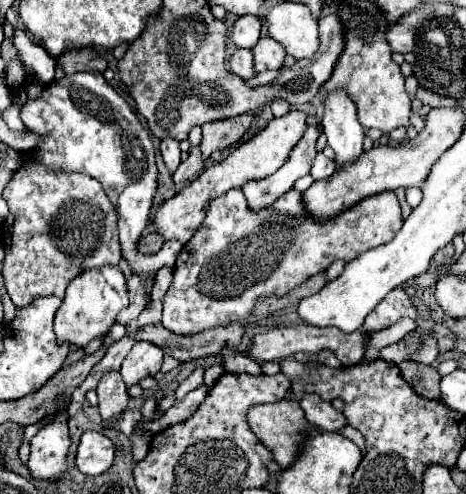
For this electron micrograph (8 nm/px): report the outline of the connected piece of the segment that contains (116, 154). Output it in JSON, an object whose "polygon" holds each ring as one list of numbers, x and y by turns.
{"polygon":[[76,73,66,75,58,83,52,81,44,87,40,99,28,99,22,105,20,117,28,131,44,137,30,155,32,163,44,163,52,169,78,171,102,183,106,195,118,211,122,257,136,277,148,281,160,267,176,263,176,257,182,251,182,245,176,240,166,241,162,249,153,255,138,251,138,239,146,227,156,193,158,171,154,163,154,145,136,113,124,97,104,81,102,75]]}

